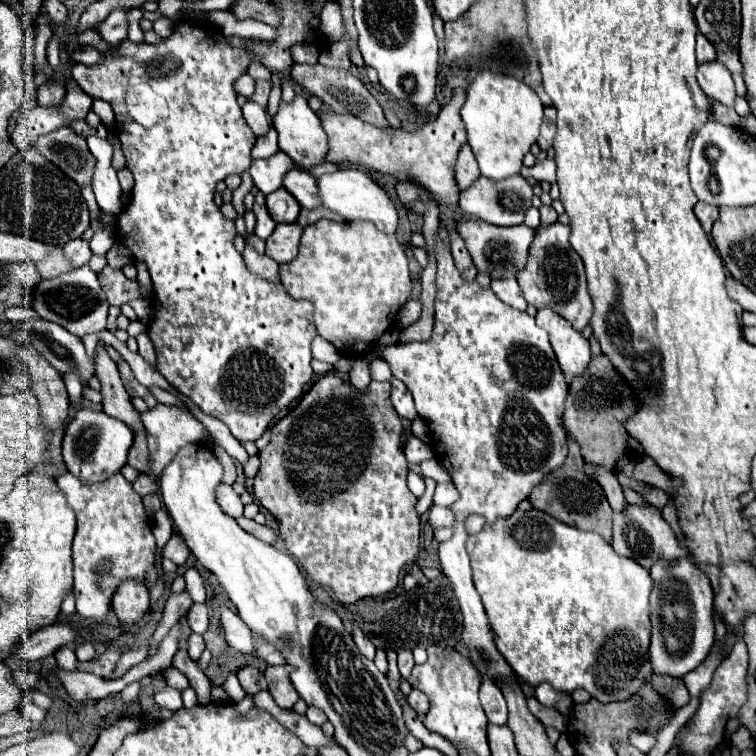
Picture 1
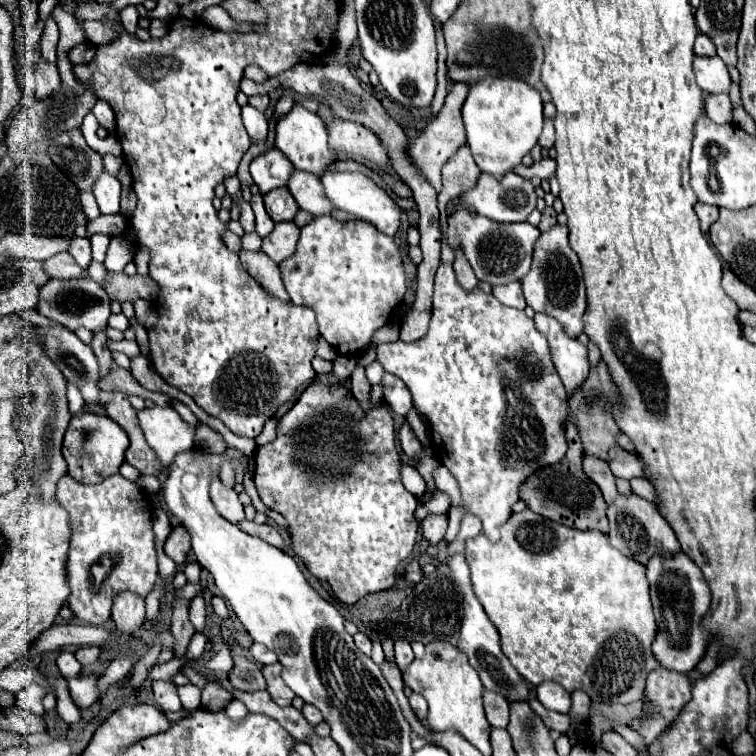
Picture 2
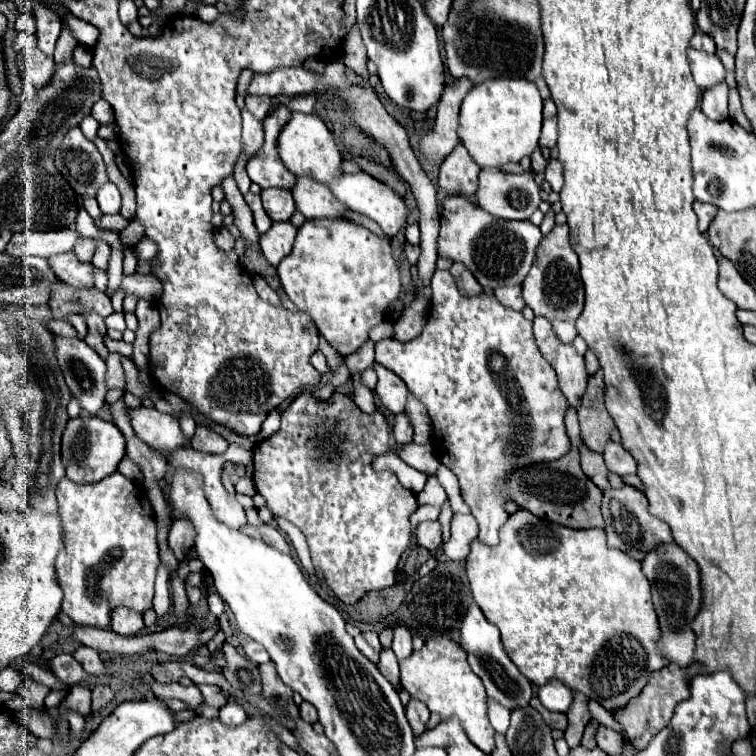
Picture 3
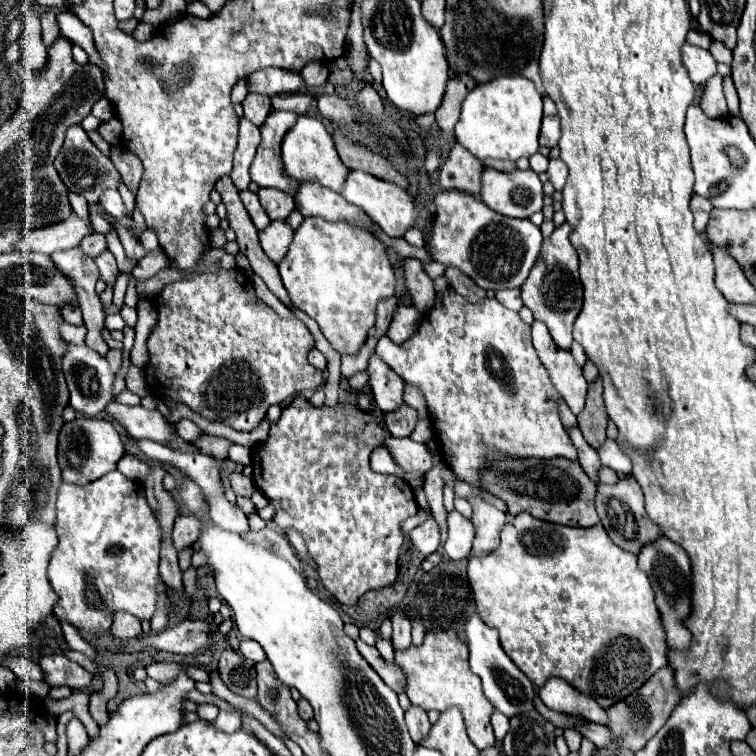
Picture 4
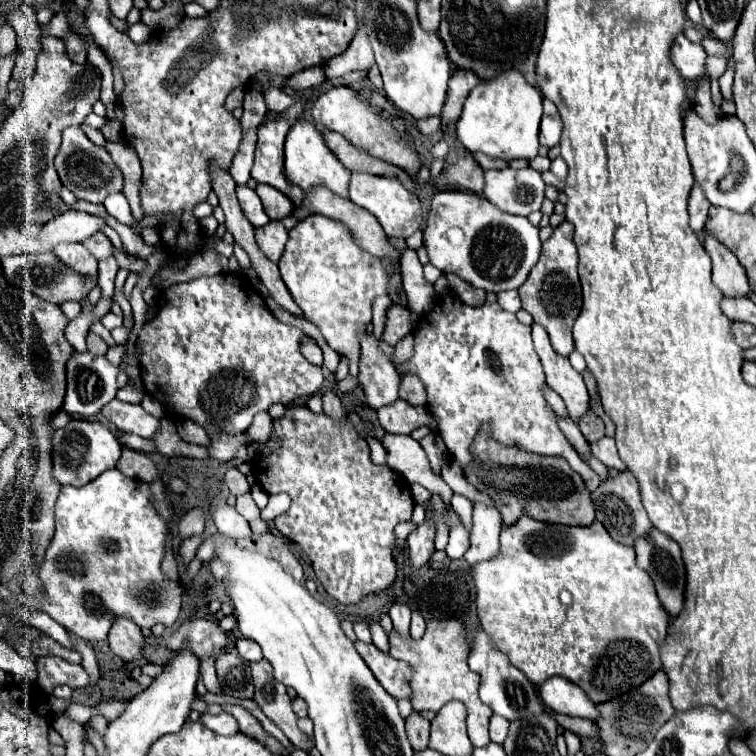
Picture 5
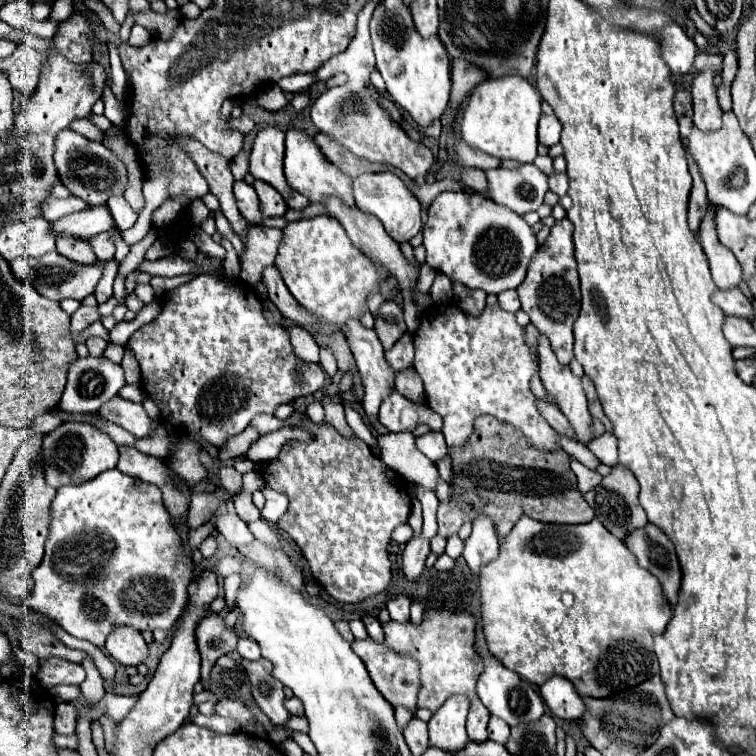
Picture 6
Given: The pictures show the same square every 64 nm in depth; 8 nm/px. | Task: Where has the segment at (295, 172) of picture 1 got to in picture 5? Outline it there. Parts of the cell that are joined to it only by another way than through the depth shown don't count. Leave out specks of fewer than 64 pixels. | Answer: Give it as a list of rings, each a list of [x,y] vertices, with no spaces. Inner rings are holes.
[[[312,186],[304,192],[302,206],[308,208],[312,214],[322,214],[326,218],[338,220],[344,226],[348,226],[356,242],[364,250],[372,252],[374,256],[380,256],[380,258],[388,256],[394,260],[400,258],[398,252],[388,244],[380,224],[376,224],[376,218],[368,210],[352,204],[348,198],[342,198],[330,192],[328,188]]]

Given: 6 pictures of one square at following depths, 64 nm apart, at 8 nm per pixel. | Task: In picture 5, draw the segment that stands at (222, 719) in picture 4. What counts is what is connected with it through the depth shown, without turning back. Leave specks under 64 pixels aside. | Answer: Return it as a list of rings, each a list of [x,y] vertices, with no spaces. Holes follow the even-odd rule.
[[[222,712],[222,714],[218,714],[218,716],[208,716],[208,714],[204,714],[204,716],[200,718],[200,722],[204,722],[210,730],[214,730],[214,732],[218,732],[218,734],[236,734],[236,732],[238,732],[238,722],[236,722],[236,718],[234,718],[232,714],[226,714],[226,712]]]

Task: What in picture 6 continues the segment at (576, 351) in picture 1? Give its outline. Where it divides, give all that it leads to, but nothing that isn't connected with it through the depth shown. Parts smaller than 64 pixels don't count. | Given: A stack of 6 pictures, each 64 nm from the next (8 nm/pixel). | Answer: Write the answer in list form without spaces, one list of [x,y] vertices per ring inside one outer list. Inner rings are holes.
[[[538,332],[536,350],[540,360],[540,378],[546,392],[556,398],[560,410],[570,420],[572,428],[576,428],[576,436],[580,436],[580,442],[588,446],[588,442],[592,440],[592,432],[590,432],[592,416],[588,412],[582,380],[572,374],[570,366],[558,362],[556,354],[550,348],[548,338],[540,332]]]

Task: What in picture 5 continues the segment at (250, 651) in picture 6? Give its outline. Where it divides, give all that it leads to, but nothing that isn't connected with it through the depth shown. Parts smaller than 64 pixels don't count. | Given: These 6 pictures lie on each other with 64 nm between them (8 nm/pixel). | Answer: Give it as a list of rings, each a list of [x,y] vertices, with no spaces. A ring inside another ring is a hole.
[[[242,638],[242,640],[236,642],[236,648],[238,648],[240,656],[242,656],[246,662],[258,662],[258,660],[264,658],[264,656],[262,656],[262,648],[260,648],[254,640]]]

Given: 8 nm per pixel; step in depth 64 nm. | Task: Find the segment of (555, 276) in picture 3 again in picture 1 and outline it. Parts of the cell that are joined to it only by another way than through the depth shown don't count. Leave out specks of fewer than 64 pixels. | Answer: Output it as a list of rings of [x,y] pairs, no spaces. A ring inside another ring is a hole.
[[[554,222],[550,226],[538,226],[534,242],[528,250],[528,264],[516,274],[516,280],[528,304],[536,308],[548,306],[560,316],[564,316],[568,322],[572,322],[574,328],[582,330],[592,316],[592,298],[588,294],[582,258],[576,250],[570,248],[568,238],[570,226],[566,224]]]

